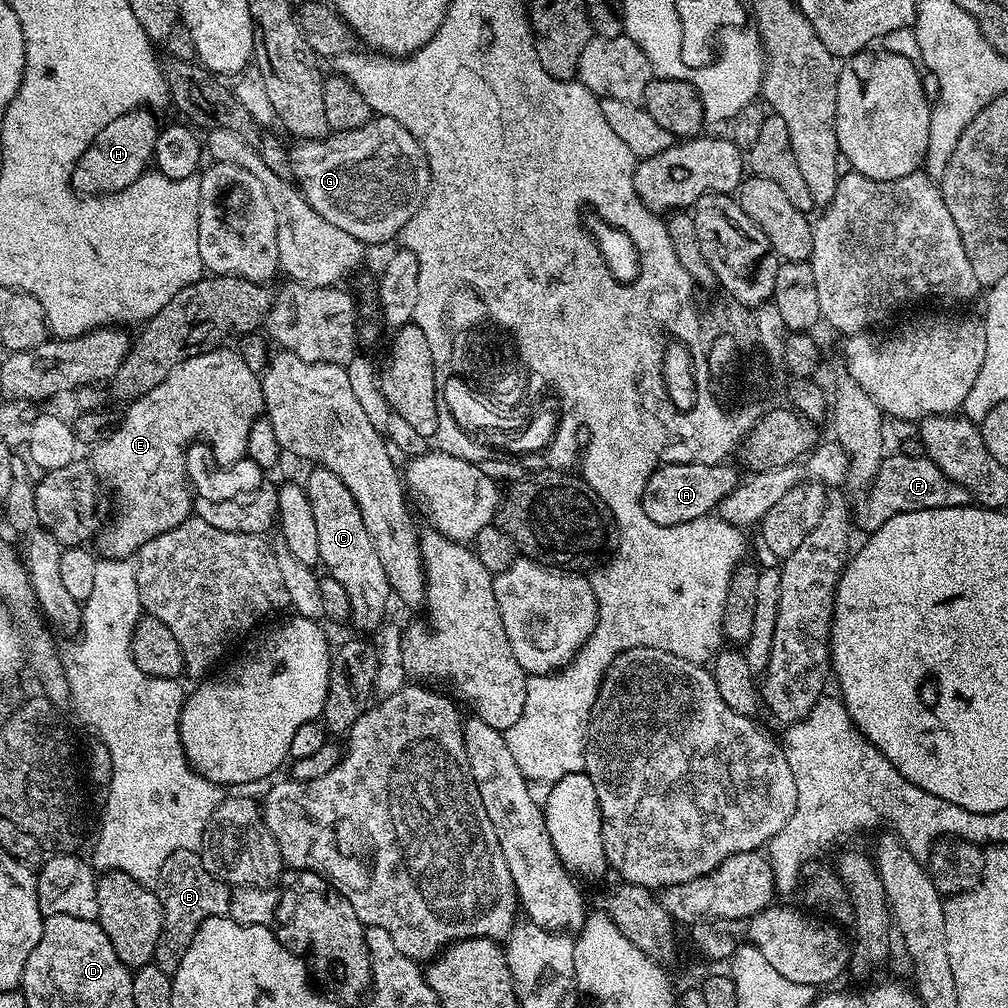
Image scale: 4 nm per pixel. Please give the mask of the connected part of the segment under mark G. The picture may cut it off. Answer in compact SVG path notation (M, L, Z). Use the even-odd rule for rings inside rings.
M373 115L366 126L358 126L358 130L332 132L323 140L301 140L290 148L292 175L300 193L310 202L326 222L338 226L338 230L346 230L346 234L354 234L365 246L384 244L387 240L395 241L400 231L414 218L414 214L422 206L432 181L428 159L420 141L406 130L394 118Z

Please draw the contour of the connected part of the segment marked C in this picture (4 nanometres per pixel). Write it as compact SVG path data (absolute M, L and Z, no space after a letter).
M319 466L311 469L313 472L306 479L308 497L314 510L314 523L318 530L318 554L320 555L320 564L325 568L327 575L338 578L342 582L346 594L350 594L350 606L352 607L351 627L356 628L376 628L381 627L385 619L384 611L388 608L388 596L393 595L393 590L388 584L386 570L382 570L382 558L378 558L378 550L374 550L374 542L370 534L366 534L366 522L362 522L362 510L358 510L358 502L354 502L354 494L346 490L346 482L334 474L334 470L321 468Z

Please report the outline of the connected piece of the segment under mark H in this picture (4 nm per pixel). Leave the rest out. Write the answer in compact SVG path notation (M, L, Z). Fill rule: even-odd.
M151 111L127 112L107 124L78 158L72 171L72 187L81 194L101 194L122 191L139 176L149 171L160 128Z

